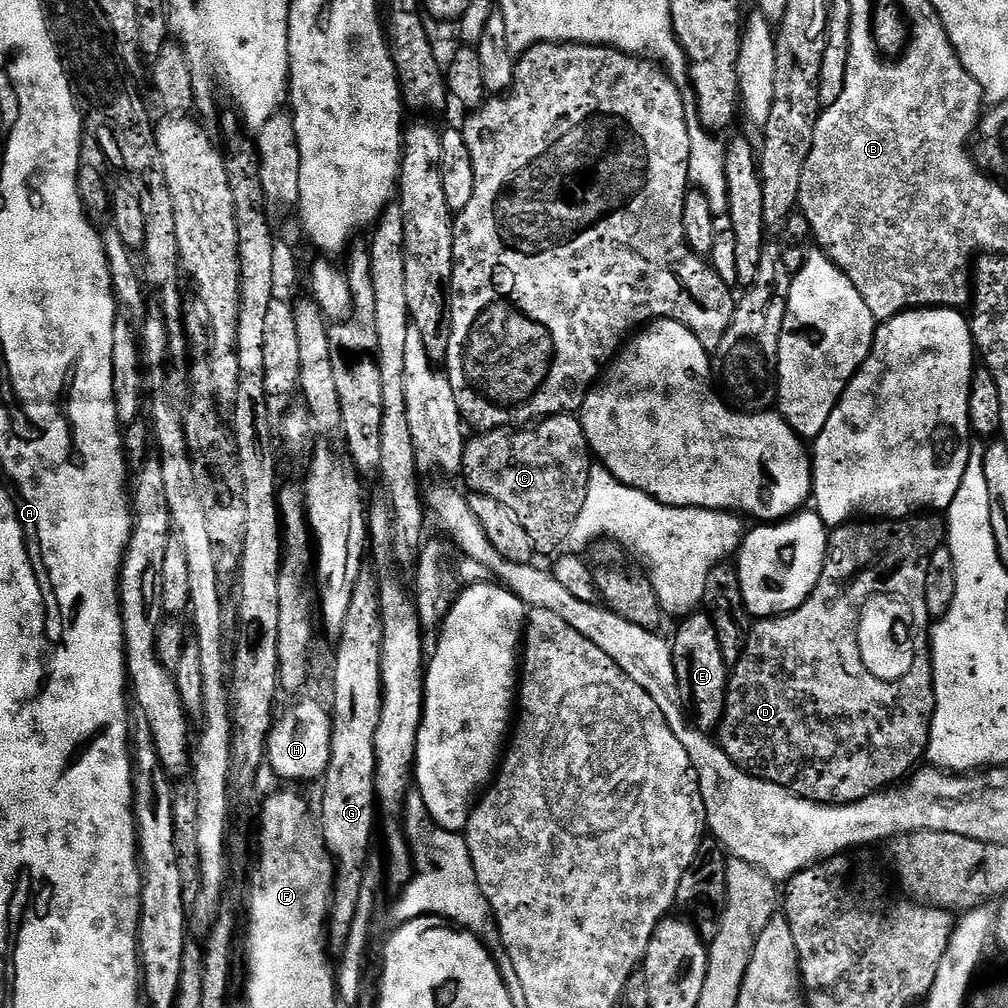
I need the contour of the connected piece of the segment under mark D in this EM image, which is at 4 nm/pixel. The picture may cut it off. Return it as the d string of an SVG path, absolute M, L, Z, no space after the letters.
M917 514L902 520L877 519L875 522L849 522L841 524L839 528L831 529L824 569L812 595L806 598L806 602L802 602L802 606L798 606L792 612L757 619L748 629L748 641L738 662L731 665L728 696L724 700L724 717L721 718L718 725L718 733L720 732L718 743L724 753L743 772L749 772L750 775L757 776L760 780L768 780L772 784L782 786L786 791L793 792L795 796L813 800L815 804L853 804L872 795L873 792L887 789L889 786L903 781L925 759L930 738L930 726L932 725L934 703L932 692L912 690L914 694L910 698L910 706L906 706L906 702L900 700L896 690L892 696L892 690L886 688L888 681L884 681L883 685L872 682L874 675L870 674L865 663L862 662L861 651L856 644L856 637L852 634L852 628L856 628L856 604L860 604L860 596L864 596L864 592L868 592L868 588L884 588L884 592L912 592L912 596L920 596L920 584L926 584L926 569L928 561L932 559L932 551L941 547L945 540L945 521L932 514Z

